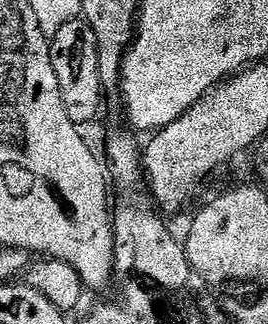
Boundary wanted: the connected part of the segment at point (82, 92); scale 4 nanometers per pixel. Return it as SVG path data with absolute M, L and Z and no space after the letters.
M78 19L71 23L63 23L52 34L49 46L51 67L55 67L55 75L59 79L59 91L63 95L63 107L67 107L67 115L78 127L85 127L88 121L97 117L101 109L103 90L99 79L99 51L95 31L84 21Z

